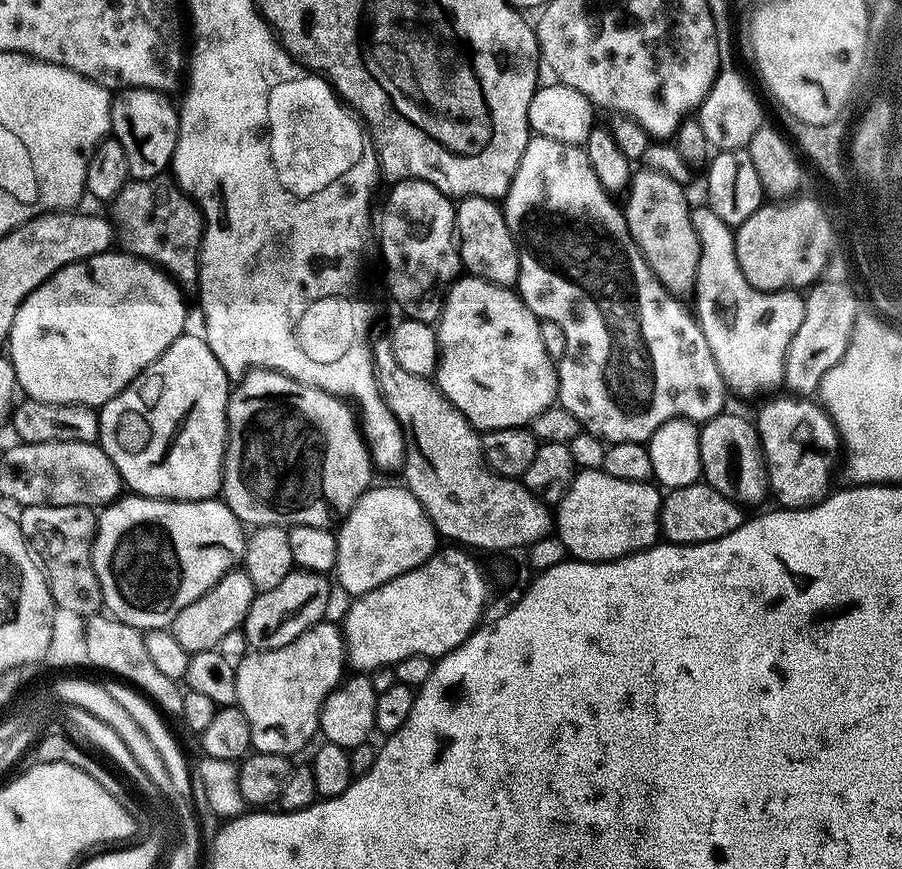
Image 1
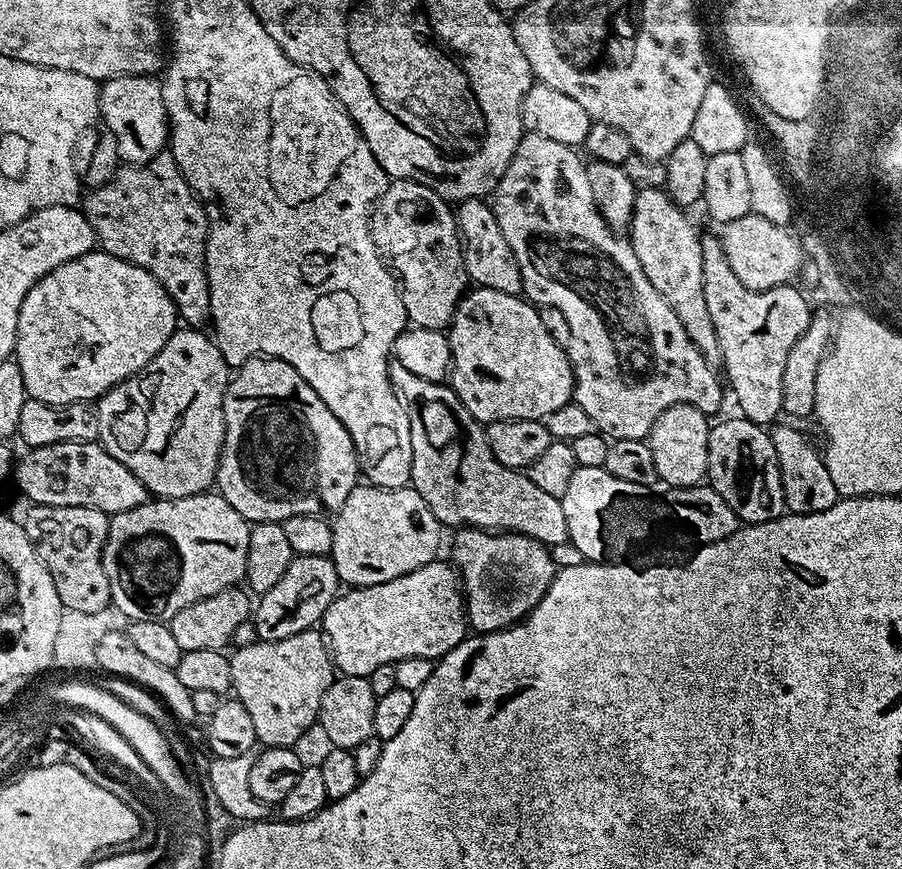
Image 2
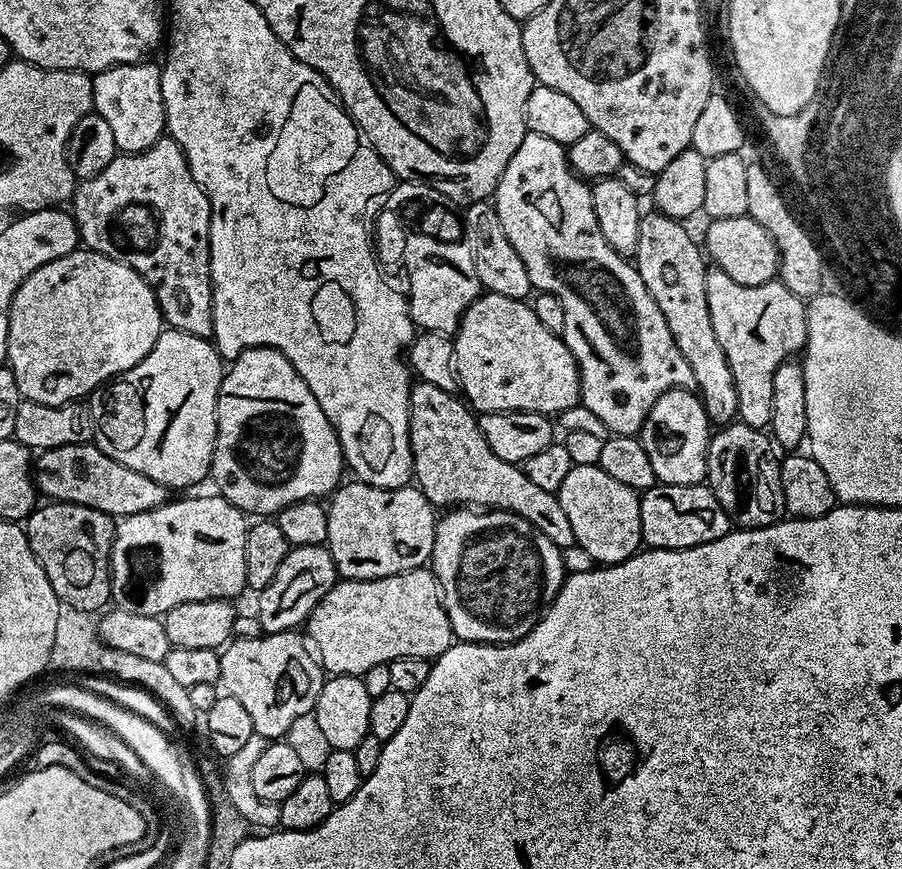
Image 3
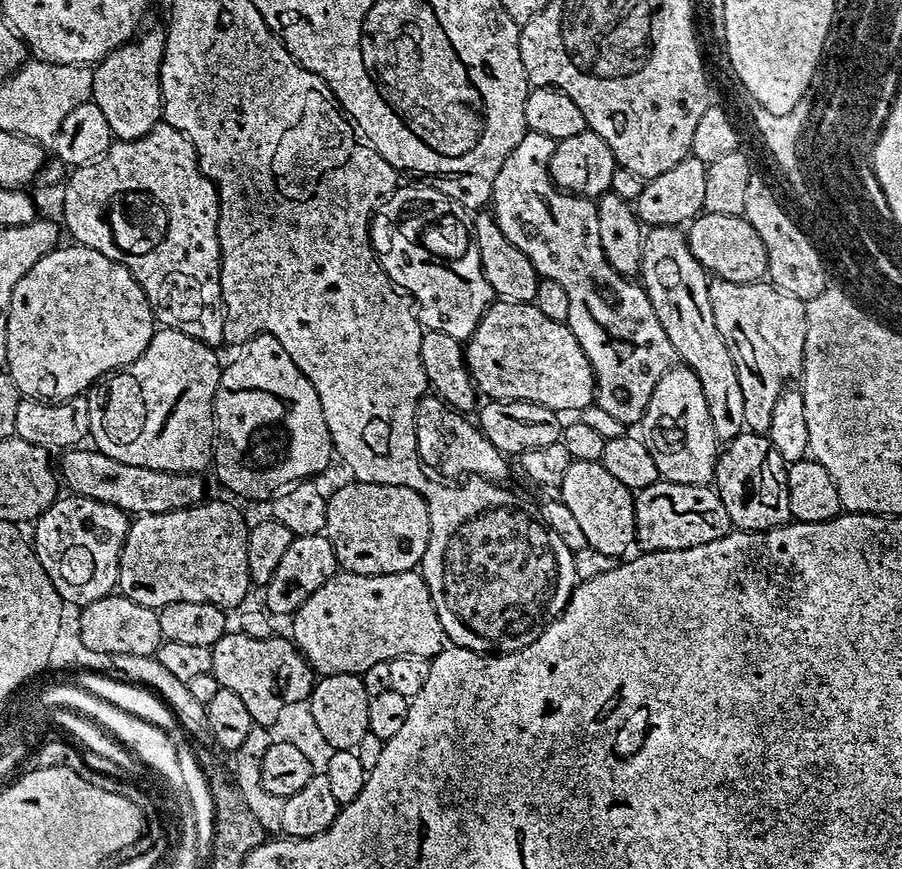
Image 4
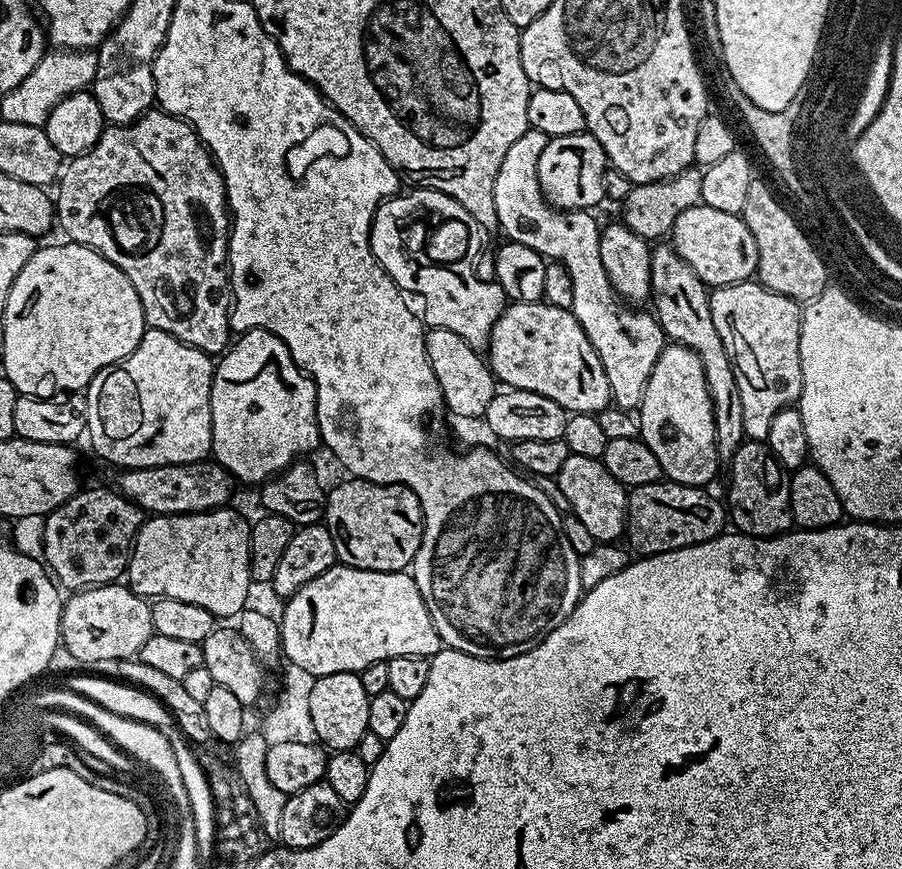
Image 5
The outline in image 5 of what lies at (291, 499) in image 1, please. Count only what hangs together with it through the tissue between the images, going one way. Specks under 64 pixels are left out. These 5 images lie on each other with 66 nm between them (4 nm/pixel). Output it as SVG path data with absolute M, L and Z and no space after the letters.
M252 328L243 333L219 357L212 373L210 390L210 418L212 419L212 451L215 463L232 476L233 481L263 485L277 474L297 463L307 452L321 447L320 427L316 421L316 383L299 368L290 350L272 332Z

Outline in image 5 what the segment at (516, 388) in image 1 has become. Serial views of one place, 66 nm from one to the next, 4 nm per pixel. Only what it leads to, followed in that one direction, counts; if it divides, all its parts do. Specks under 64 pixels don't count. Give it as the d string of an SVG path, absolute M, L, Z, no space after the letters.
M547 302L509 303L492 328L486 363L501 385L530 390L542 394L542 398L554 398L554 402L570 414L595 414L612 404L612 391L602 358L598 358L571 308L559 308Z

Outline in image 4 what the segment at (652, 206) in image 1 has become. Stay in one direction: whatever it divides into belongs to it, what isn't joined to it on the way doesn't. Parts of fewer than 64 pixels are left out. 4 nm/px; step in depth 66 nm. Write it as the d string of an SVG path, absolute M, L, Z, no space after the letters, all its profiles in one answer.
M679 227L648 228L644 232L638 280L650 298L650 306L654 306L654 314L658 314L658 322L662 322L662 330L666 330L666 338L670 338L670 346L674 346L677 357L696 375L698 382L702 382L706 410L710 410L710 426L714 426L717 441L733 440L739 432L745 431L746 409L742 399L742 385L738 383L738 370L734 366L734 358L722 334L718 334L718 326L714 326L714 310L710 306L708 289L709 273L705 272L698 258L694 258L687 235Z

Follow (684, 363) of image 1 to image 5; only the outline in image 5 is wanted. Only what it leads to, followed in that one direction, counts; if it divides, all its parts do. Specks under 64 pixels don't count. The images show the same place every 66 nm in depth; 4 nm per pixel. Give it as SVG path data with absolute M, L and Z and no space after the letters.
M529 128L518 142L514 142L514 146L510 146L510 150L506 150L498 178L494 178L494 206L500 223L499 231L505 232L511 243L530 246L530 250L538 255L564 265L574 286L572 313L586 330L586 338L590 338L598 358L602 358L612 391L612 404L625 410L636 410L644 397L654 364L662 354L666 337L651 311L640 312L644 310L629 306L616 295L606 274L606 266L602 266L601 225L568 224L569 213L545 202L536 177L536 160L542 158L542 150L546 150L549 139L542 130Z

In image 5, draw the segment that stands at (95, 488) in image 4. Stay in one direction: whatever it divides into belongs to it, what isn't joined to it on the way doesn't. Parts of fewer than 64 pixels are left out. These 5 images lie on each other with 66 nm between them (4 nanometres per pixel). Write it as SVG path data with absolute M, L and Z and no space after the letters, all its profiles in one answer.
M215 462L163 464L157 468L130 468L119 473L119 492L145 513L157 516L187 516L189 512L210 512L229 503L234 481L223 466Z

